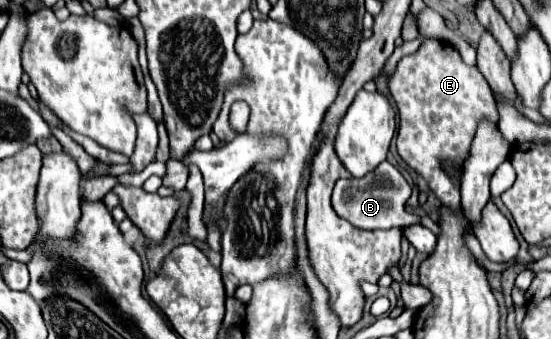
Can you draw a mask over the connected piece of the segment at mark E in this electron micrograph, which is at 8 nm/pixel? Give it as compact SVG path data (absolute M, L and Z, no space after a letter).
M428 38L420 44L420 48L414 54L404 56L394 74L388 80L388 88L392 94L392 100L396 102L398 108L398 134L396 134L396 148L400 158L412 168L416 170L430 186L430 190L440 198L442 204L446 204L452 210L460 208L460 186L456 186L446 172L442 170L442 162L444 160L452 160L458 166L464 164L464 160L468 158L468 148L472 142L472 136L476 132L478 120L488 118L488 120L498 120L498 112L496 112L496 104L492 98L492 90L488 86L488 82L484 82L484 76L478 72L478 68L466 66L458 54L456 48L452 48L446 42Z

